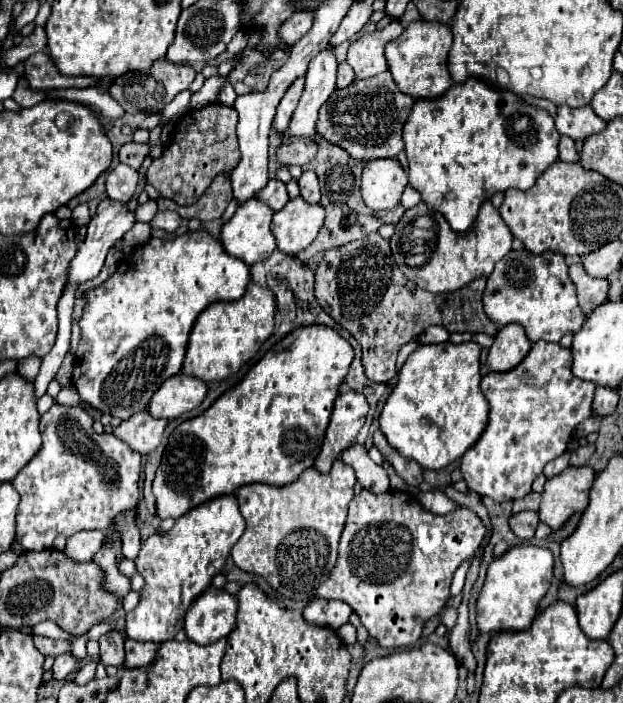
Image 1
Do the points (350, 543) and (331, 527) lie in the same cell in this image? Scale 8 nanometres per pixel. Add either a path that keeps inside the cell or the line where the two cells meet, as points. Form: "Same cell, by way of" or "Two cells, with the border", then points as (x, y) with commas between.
Two cells, with the border (316, 598), (317, 589), (329, 578), (333, 567), (336, 565), (338, 546), (346, 523), (348, 506), (353, 500), (354, 495)

